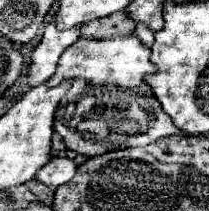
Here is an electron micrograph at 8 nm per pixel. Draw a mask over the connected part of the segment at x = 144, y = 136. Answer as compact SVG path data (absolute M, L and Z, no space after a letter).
M134 32L122 38L76 40L60 56L56 70L56 74L74 80L54 114L54 130L64 138L66 148L78 154L98 156L110 150L148 146L162 136L182 134L162 106L158 106L150 86L146 86L144 76L148 72L154 72L150 48Z

